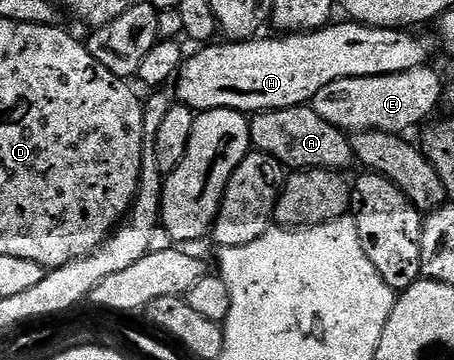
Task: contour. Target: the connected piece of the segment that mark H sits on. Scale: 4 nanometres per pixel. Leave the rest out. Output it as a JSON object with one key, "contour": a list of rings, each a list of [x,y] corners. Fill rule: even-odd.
{"contour":[[[335,21],[321,30],[274,36],[278,38],[226,40],[223,46],[203,45],[199,54],[191,58],[189,55],[183,61],[176,75],[177,101],[195,112],[239,110],[247,116],[264,110],[304,106],[313,103],[316,92],[332,84],[332,80],[412,72],[427,65],[434,54],[434,46],[436,50],[433,37],[425,38],[406,28],[366,26],[362,22],[345,21]]]}

